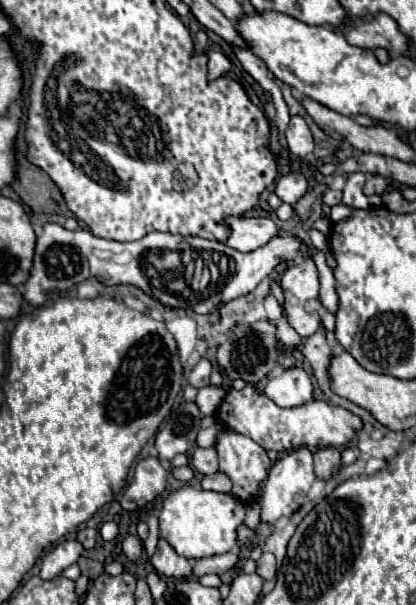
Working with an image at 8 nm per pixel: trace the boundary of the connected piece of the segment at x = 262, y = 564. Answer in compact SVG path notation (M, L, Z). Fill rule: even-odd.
M264 552L262 558L260 558L256 564L258 564L256 574L262 576L264 580L272 580L272 578L276 576L276 558L274 558L274 554Z

